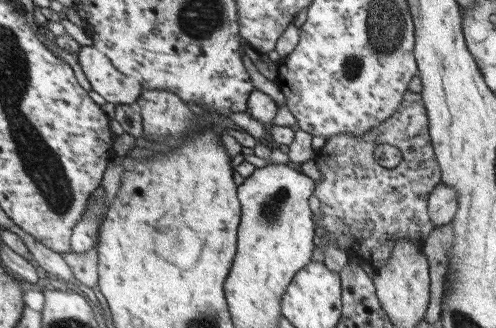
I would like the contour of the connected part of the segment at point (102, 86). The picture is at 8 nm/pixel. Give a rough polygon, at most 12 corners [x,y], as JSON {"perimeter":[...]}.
{"perimeter":[[81,46],[79,64],[93,91],[111,104],[133,104],[139,81],[105,53]]}

